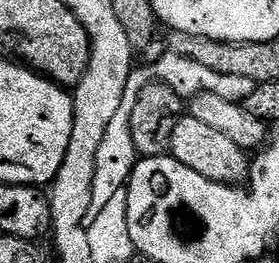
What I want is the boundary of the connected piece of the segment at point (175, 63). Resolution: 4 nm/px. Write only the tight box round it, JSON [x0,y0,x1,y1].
[89,50,256,217]

